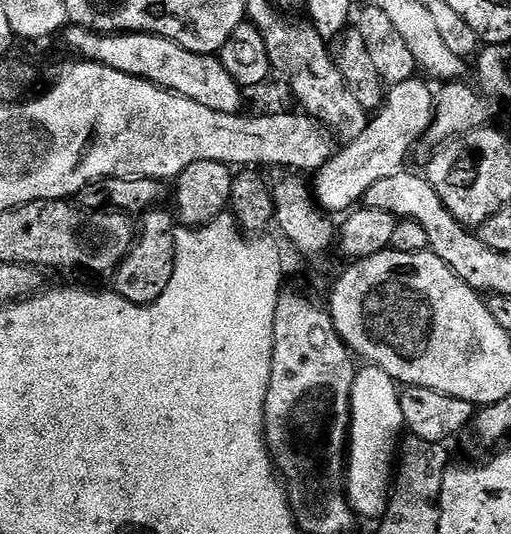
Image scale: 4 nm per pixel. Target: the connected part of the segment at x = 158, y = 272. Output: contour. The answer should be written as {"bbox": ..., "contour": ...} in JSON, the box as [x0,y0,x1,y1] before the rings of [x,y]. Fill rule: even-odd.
{"bbox":[114,208,177,306],"contour":[[[153,208],[143,211],[144,223],[139,223],[138,233],[135,235],[133,244],[128,250],[127,256],[120,261],[114,275],[115,293],[121,294],[130,304],[148,306],[170,284],[170,276],[174,276],[174,264],[176,263],[176,232],[177,223],[174,221],[174,214],[171,209]]]}

